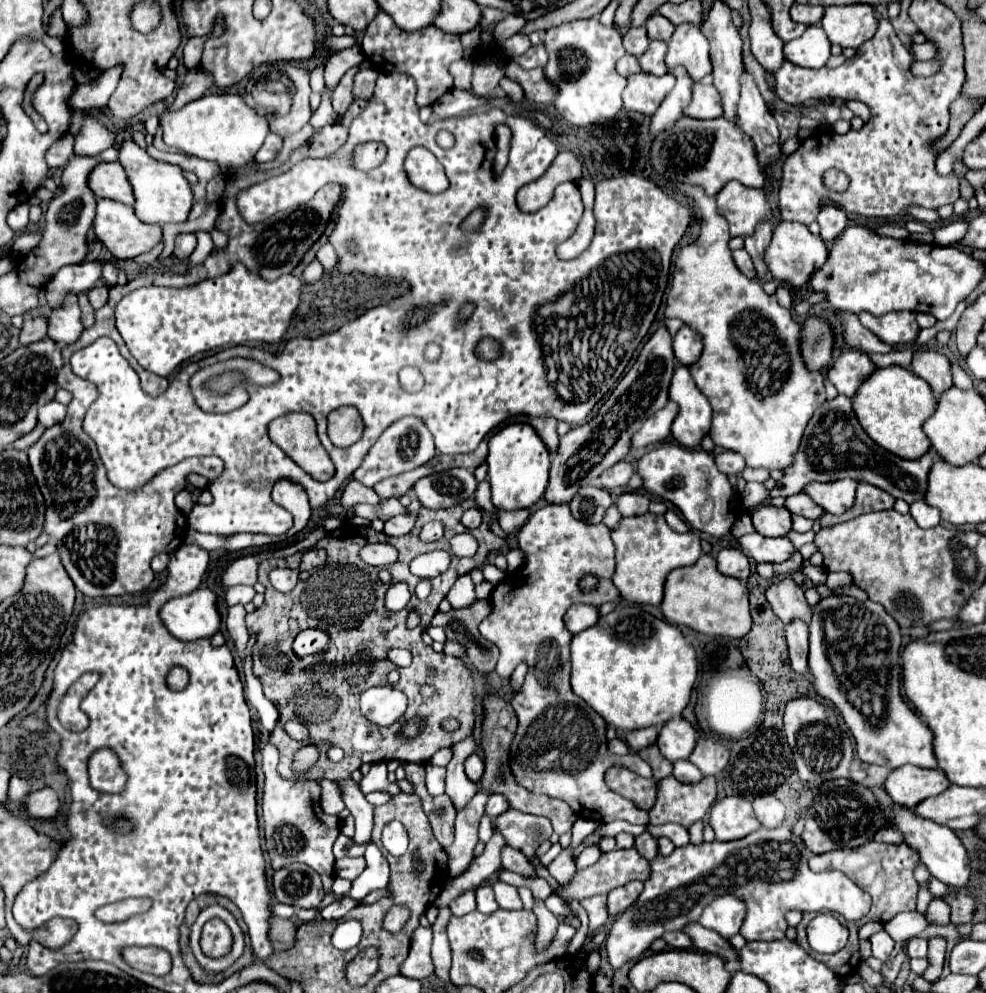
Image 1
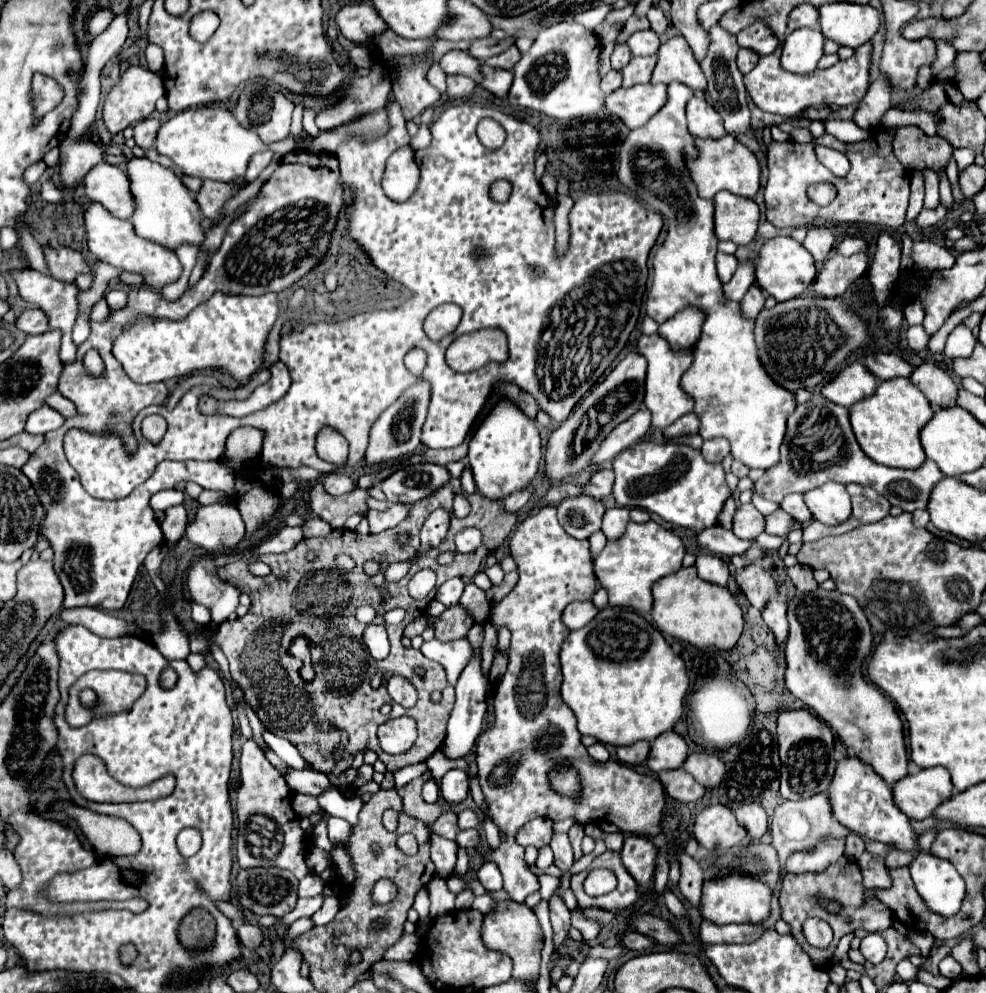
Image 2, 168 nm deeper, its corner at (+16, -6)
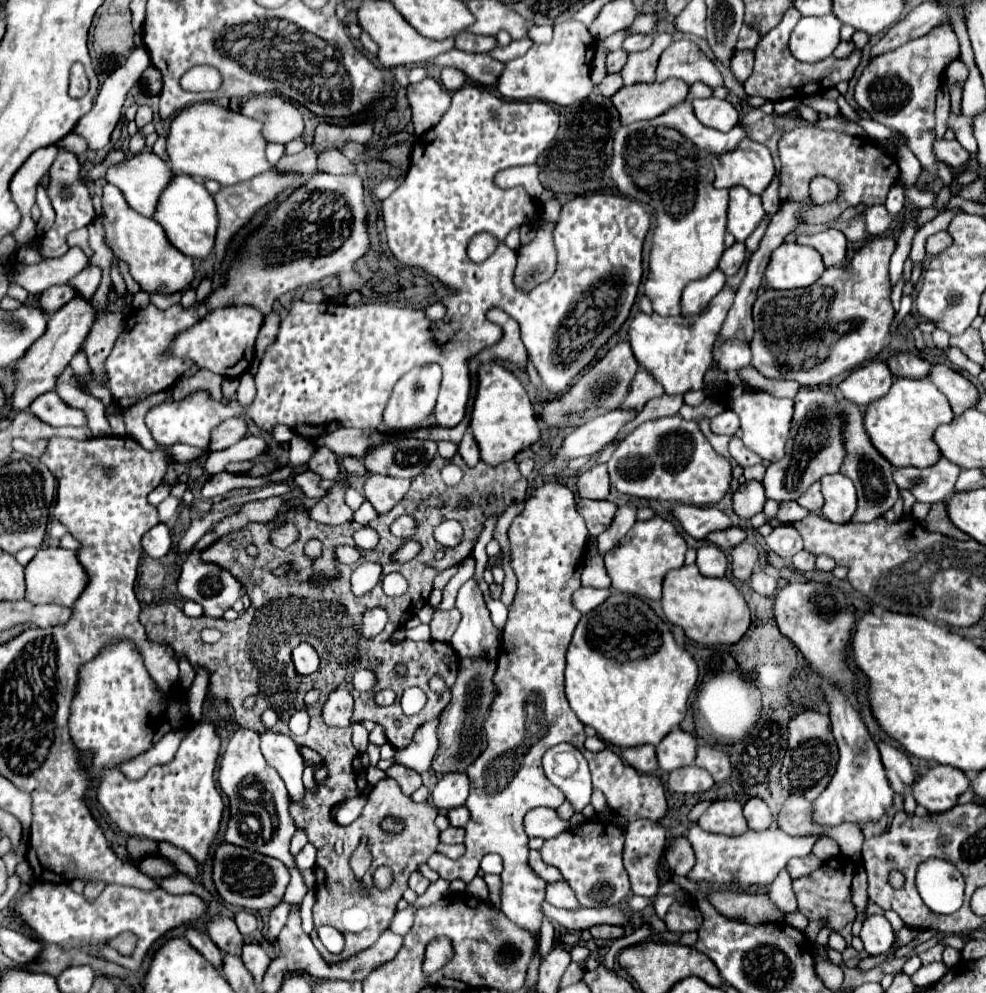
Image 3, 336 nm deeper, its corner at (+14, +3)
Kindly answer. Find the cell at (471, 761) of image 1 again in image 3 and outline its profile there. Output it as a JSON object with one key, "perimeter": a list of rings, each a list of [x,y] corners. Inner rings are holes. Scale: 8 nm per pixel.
{"perimeter":[[[448,771],[440,777],[432,791],[432,803],[438,809],[454,809],[464,805],[470,791],[470,779],[466,773]]]}

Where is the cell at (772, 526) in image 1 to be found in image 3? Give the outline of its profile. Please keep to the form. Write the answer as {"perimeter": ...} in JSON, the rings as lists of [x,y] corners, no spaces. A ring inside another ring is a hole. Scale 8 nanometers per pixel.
{"perimeter":[[[748,481],[734,493],[734,513],[740,519],[750,521],[754,515],[764,511],[764,503],[766,503],[764,487],[758,481]]]}

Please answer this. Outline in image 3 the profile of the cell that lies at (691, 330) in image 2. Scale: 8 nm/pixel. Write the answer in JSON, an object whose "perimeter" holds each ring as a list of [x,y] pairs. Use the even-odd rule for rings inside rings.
{"perimeter":[[[718,269],[712,271],[706,279],[688,283],[682,293],[682,301],[680,301],[682,315],[698,315],[698,311],[706,309],[710,299],[714,295],[718,295],[718,291],[724,287],[724,283],[726,283],[726,277]]]}

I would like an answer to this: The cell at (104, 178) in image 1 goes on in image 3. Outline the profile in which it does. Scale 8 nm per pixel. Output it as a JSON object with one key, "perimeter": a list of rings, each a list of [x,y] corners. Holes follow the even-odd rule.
{"perimeter":[[[142,151],[142,153],[136,153],[132,157],[120,161],[120,163],[110,165],[104,179],[106,179],[106,183],[118,187],[124,193],[126,203],[130,207],[134,207],[134,211],[138,211],[144,217],[152,217],[158,197],[164,191],[164,187],[168,185],[168,181],[172,179],[172,175],[174,173],[166,167],[166,163],[158,155],[154,155],[152,151]]]}

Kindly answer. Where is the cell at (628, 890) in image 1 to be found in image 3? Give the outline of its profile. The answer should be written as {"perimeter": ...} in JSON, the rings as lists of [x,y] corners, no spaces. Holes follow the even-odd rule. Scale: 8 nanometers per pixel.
{"perimeter":[[[474,877],[470,883],[468,883],[468,889],[466,889],[472,897],[478,897],[478,899],[486,899],[488,897],[488,887],[484,883],[482,877]]]}

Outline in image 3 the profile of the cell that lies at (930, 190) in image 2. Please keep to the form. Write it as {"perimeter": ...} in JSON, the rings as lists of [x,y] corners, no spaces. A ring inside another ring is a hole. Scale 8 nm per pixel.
{"perimeter":[[[950,25],[936,27],[928,35],[904,43],[888,53],[874,57],[862,71],[856,85],[856,101],[868,115],[892,131],[908,137],[908,149],[918,157],[924,171],[938,179],[938,159],[934,155],[934,101],[944,69],[960,53],[958,37]]]}

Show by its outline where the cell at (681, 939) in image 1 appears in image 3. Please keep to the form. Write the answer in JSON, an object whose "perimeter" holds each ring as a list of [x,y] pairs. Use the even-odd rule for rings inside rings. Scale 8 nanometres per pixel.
{"perimeter":[[[594,925],[590,927],[590,933],[594,939],[602,939],[602,941],[610,941],[610,939],[618,939],[624,937],[624,927],[616,927],[616,925]]]}

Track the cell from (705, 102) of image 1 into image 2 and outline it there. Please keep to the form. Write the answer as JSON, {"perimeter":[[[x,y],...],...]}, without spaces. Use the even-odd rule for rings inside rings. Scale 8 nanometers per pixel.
{"perimeter":[[[692,98],[686,106],[688,116],[688,130],[696,138],[722,138],[724,122],[720,120],[720,114],[700,98]]]}

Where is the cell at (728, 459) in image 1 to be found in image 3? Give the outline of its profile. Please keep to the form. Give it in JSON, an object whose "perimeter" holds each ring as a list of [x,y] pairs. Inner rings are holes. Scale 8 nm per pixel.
{"perimeter":[[[726,409],[724,413],[716,415],[712,421],[710,421],[710,429],[712,433],[716,435],[734,435],[740,427],[740,421],[738,421],[738,415],[734,415],[734,411]]]}

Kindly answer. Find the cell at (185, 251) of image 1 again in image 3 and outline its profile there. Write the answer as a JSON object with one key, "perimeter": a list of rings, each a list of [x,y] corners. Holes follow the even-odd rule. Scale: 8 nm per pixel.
{"perimeter":[[[104,185],[102,195],[102,209],[104,209],[104,241],[112,249],[112,253],[128,263],[132,277],[140,283],[140,287],[148,293],[160,291],[160,293],[174,293],[186,289],[194,279],[194,261],[180,253],[168,239],[166,233],[162,233],[162,227],[154,223],[154,219],[148,219],[144,215],[138,215],[130,207],[126,207],[126,201],[122,199],[122,193],[114,185]]]}

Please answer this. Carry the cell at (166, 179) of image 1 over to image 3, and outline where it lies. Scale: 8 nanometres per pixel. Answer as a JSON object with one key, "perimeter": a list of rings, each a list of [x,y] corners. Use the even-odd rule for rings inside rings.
{"perimeter":[[[174,175],[170,179],[168,187],[162,191],[152,219],[158,225],[162,225],[162,229],[166,231],[166,237],[170,239],[170,243],[176,249],[180,249],[182,253],[186,253],[188,257],[204,259],[204,257],[210,255],[210,251],[214,247],[218,219],[216,219],[214,199],[206,191],[202,181],[196,181],[190,175]]]}

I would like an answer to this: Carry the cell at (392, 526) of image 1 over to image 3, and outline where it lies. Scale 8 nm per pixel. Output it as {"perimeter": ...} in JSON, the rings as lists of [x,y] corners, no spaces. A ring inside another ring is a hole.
{"perimeter":[[[370,473],[368,479],[366,479],[364,495],[374,505],[376,513],[384,515],[398,501],[402,501],[406,497],[408,489],[410,489],[410,481],[408,479],[390,479],[390,477],[384,477],[384,475]]]}

